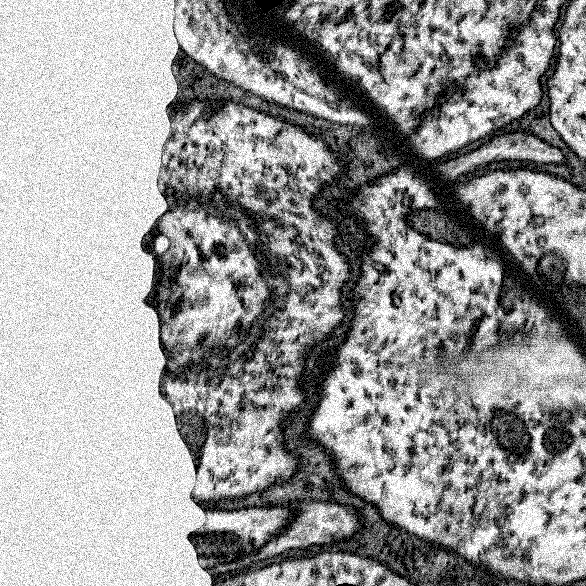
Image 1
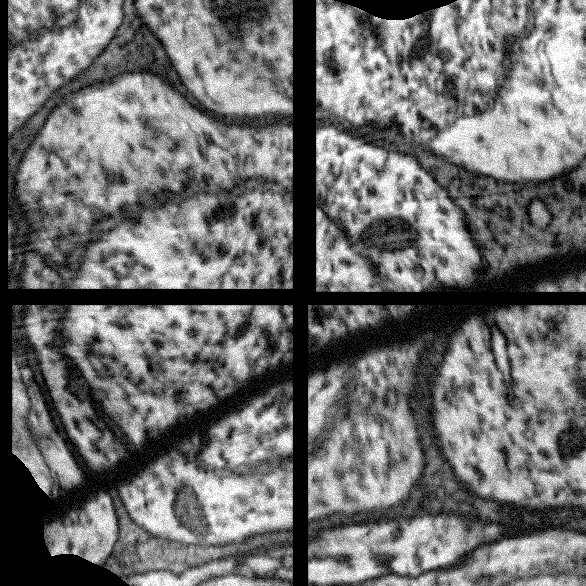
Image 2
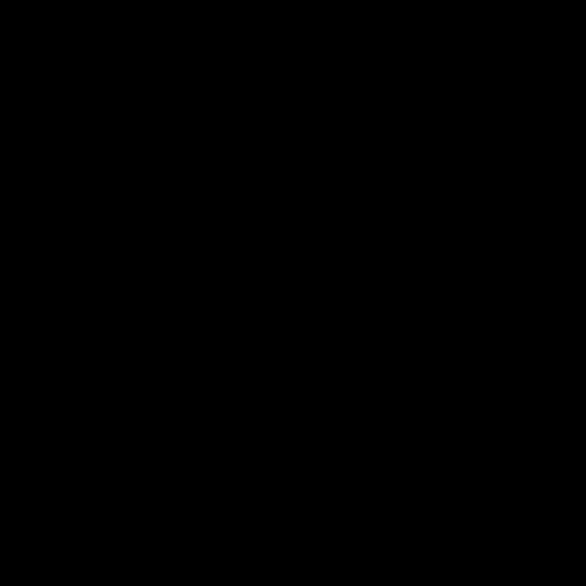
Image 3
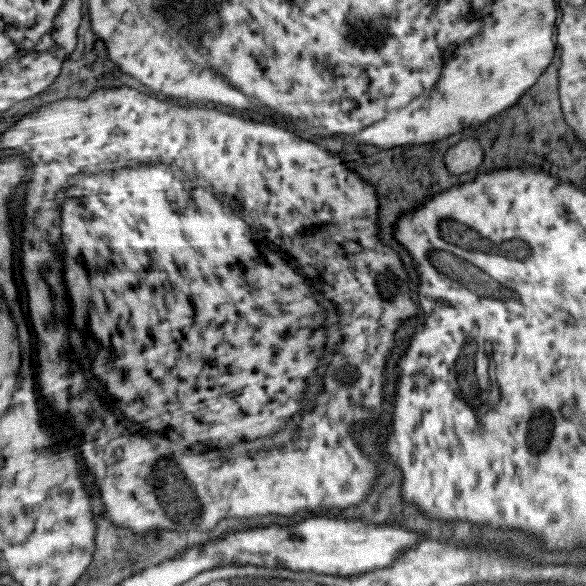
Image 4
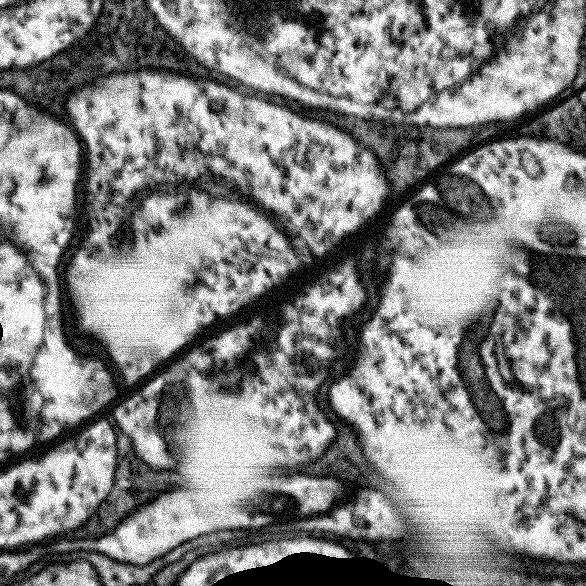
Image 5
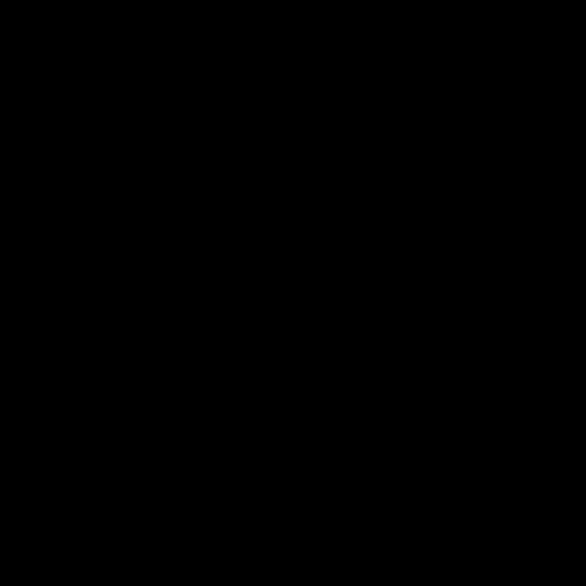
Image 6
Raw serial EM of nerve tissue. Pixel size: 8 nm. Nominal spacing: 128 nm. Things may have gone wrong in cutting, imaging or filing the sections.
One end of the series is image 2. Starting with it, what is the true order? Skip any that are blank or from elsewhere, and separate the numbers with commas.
2, 4, 5, 1

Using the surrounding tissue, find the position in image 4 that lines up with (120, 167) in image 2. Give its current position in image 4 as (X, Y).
(68, 136)

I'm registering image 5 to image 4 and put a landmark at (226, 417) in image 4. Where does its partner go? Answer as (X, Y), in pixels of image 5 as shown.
(228, 372)

